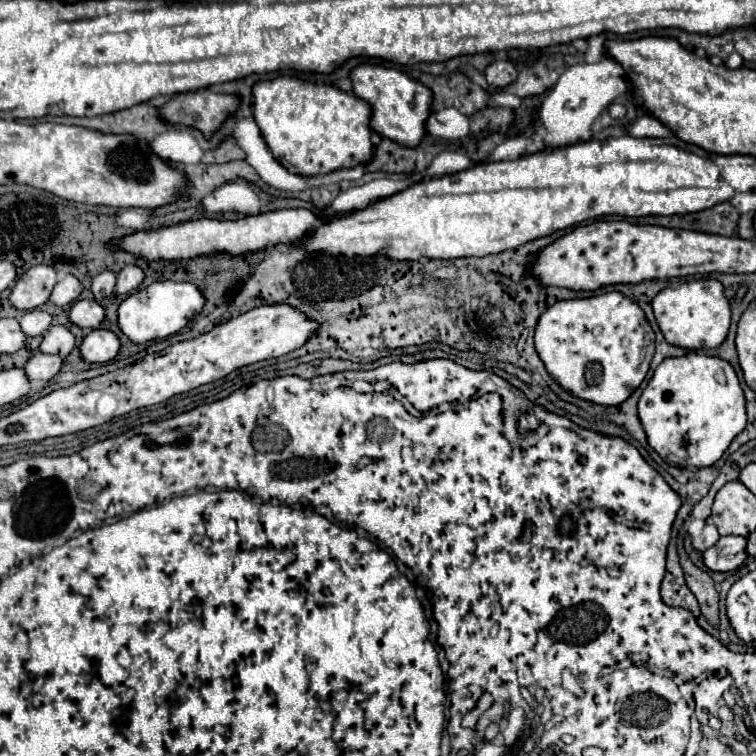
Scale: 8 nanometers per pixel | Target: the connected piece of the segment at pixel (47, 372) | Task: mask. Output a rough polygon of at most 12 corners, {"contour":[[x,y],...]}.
{"contour":[[35,354],[25,364],[29,382],[51,380],[61,356]]}

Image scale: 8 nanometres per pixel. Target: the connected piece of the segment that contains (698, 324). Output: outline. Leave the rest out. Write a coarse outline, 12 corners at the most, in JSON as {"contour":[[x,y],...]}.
{"contour":[[713,278],[665,288],[651,306],[673,346],[717,348],[731,310]]}

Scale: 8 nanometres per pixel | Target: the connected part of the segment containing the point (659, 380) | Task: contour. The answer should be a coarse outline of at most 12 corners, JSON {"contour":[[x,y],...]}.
{"contour":[[665,358],[639,398],[649,446],[713,466],[745,428],[733,366]]}

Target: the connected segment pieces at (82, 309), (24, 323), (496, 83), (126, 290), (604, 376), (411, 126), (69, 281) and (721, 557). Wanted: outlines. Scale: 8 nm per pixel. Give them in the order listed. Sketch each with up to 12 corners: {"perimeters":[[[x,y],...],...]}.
{"perimeters":[[[77,300],[69,320],[79,328],[99,328],[105,310],[95,300]],[[31,310],[19,324],[27,336],[43,336],[51,326],[45,310]],[[493,62],[485,70],[487,84],[505,88],[517,80],[513,62]],[[125,266],[117,274],[115,294],[131,294],[143,280],[143,270]],[[619,292],[549,306],[535,348],[569,394],[619,406],[655,334]],[[361,64],[353,92],[373,106],[371,128],[421,144],[429,88],[399,70]],[[67,274],[55,284],[49,300],[69,306],[81,294],[79,280]],[[721,536],[705,550],[709,570],[729,572],[743,566],[747,540]]]}

